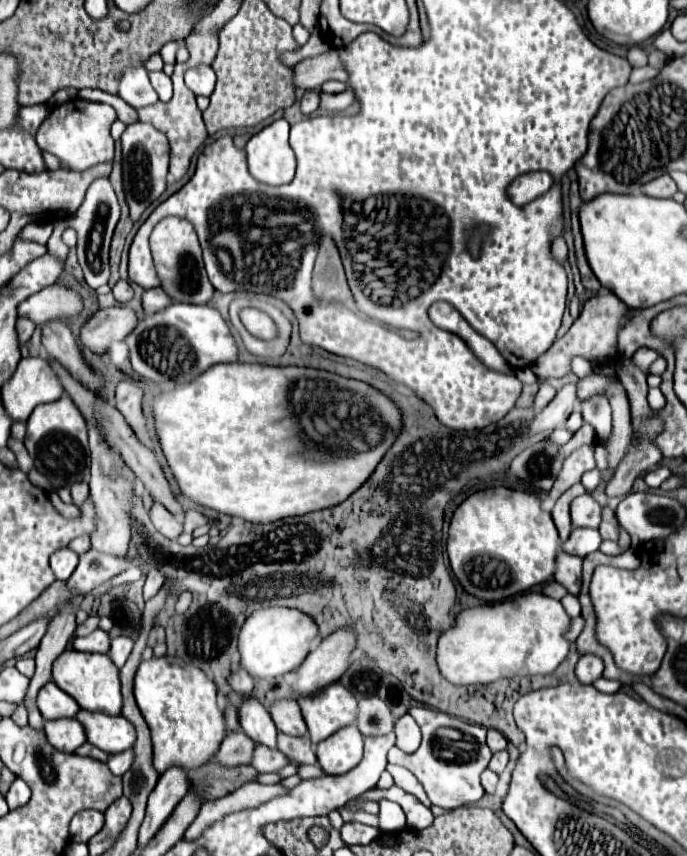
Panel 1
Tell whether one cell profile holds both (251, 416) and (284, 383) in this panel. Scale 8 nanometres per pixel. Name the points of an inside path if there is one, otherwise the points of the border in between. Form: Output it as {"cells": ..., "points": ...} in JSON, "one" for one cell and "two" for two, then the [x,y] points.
{"cells":"one","points":[[278,411]]}

